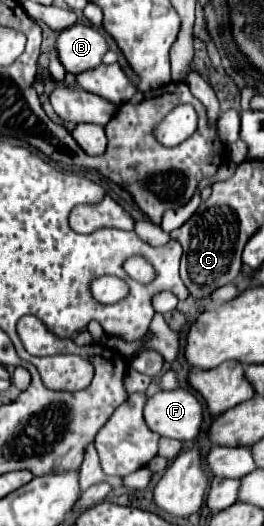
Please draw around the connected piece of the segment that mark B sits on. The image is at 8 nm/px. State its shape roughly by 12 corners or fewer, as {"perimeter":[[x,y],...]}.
{"perimeter":[[74,24],[56,40],[66,72],[102,64],[108,40],[94,26]]}

